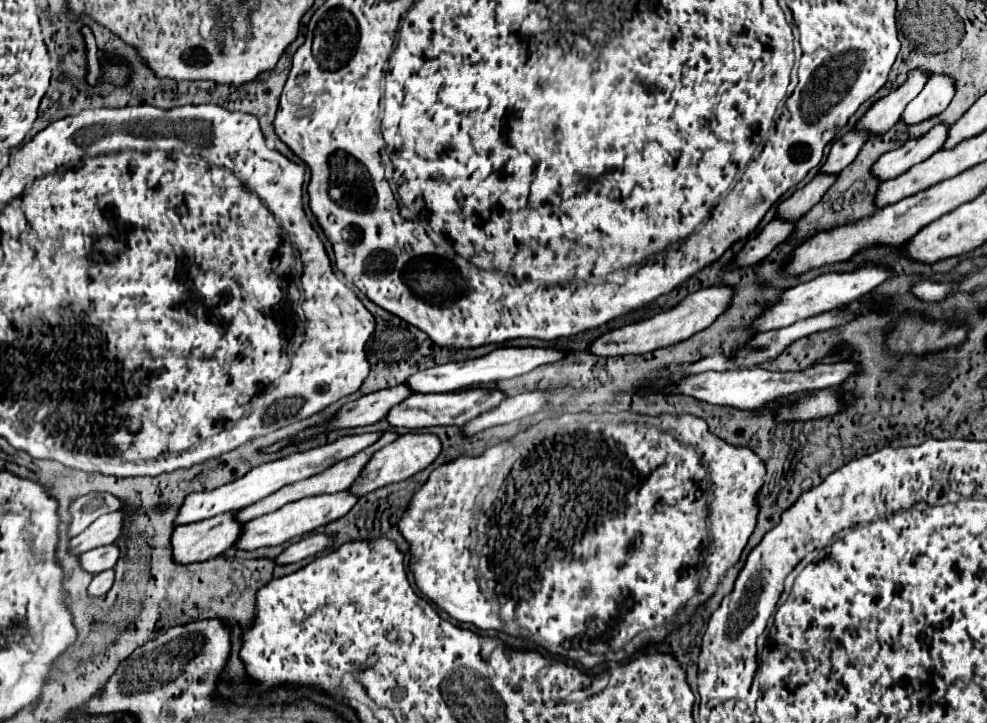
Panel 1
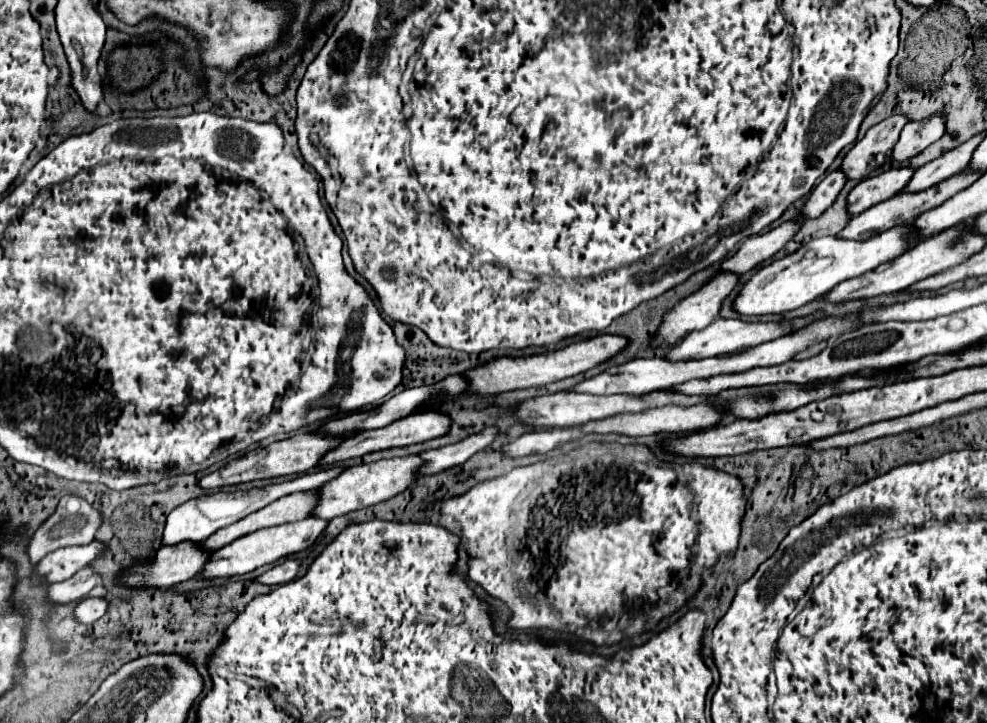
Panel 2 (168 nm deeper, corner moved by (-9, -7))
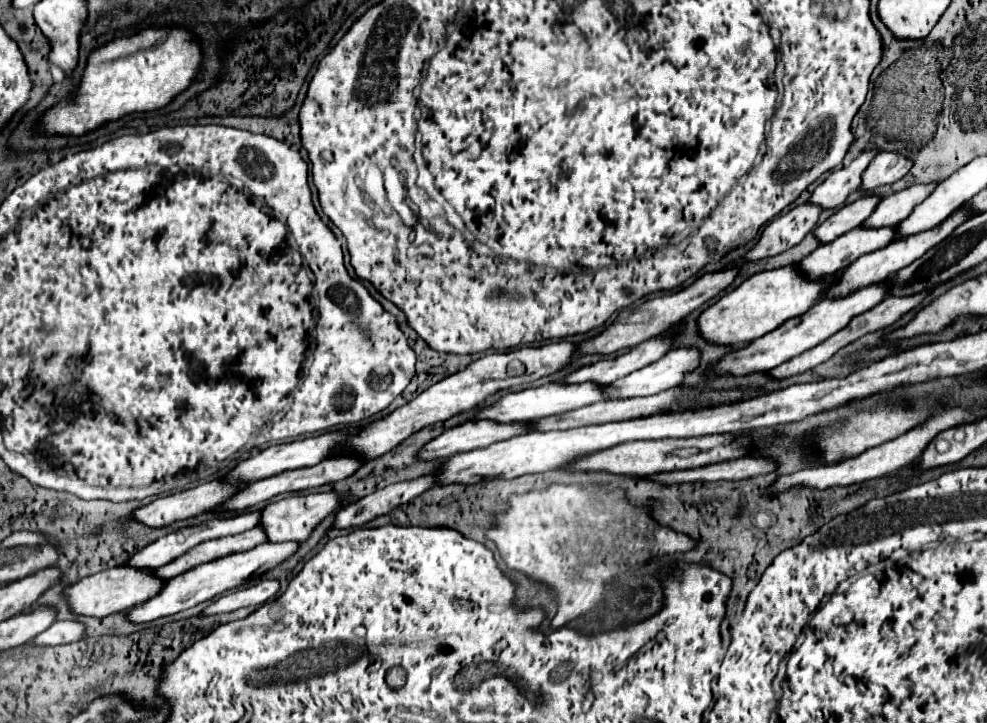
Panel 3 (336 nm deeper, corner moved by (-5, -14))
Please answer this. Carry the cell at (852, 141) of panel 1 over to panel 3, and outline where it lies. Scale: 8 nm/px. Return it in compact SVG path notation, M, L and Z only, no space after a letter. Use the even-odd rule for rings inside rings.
M806 202L782 214L780 218L772 220L762 232L762 238L758 240L758 244L746 254L746 260L776 256L786 248L796 246L816 226L820 214L822 214L822 208L818 204Z

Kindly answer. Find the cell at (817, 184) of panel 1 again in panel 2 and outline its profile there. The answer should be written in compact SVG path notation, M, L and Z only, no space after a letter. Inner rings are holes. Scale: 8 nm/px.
M786 221L780 227L764 233L764 235L756 235L744 241L744 245L728 259L722 261L718 273L734 273L734 275L744 275L750 269L754 269L758 263L766 261L768 257L772 257L778 249L782 249L792 237L794 233L800 229L798 223L794 221Z

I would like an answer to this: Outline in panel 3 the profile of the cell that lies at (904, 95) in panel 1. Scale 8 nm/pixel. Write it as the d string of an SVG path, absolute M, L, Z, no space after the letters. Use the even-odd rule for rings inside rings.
M878 148L864 150L856 160L852 160L850 166L842 166L830 172L830 176L814 190L814 194L810 196L810 202L820 204L822 208L836 208L844 204L848 194L860 188L862 172L868 168L868 164L878 152L880 152Z

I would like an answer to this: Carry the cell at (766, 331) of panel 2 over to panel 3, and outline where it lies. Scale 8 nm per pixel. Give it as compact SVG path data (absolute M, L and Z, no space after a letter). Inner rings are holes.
M682 346L666 354L666 358L648 364L632 372L630 376L616 380L612 388L606 386L612 400L634 398L634 396L652 396L662 390L680 386L682 380L700 366L702 352L696 346Z

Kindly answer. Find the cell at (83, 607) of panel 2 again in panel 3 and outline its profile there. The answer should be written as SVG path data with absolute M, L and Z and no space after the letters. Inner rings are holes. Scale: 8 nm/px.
M58 620L48 630L34 638L36 646L58 646L82 640L86 636L86 626L78 620Z

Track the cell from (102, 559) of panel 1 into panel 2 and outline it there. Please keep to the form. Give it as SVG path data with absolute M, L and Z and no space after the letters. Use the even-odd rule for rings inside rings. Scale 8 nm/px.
M84 567L74 577L50 585L46 591L46 599L50 605L66 605L86 597L94 587L96 587L96 573L92 571L92 567Z

